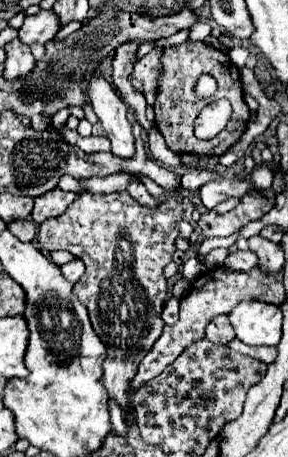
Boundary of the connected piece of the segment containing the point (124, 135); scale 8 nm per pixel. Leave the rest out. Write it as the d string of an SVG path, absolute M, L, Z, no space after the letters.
M87 72L85 74L85 84L87 84L87 96L89 102L107 134L111 140L111 152L117 158L131 158L135 154L135 138L131 134L131 124L127 122L127 106L119 98L119 94L113 90L113 86L105 80L99 78L97 72Z

